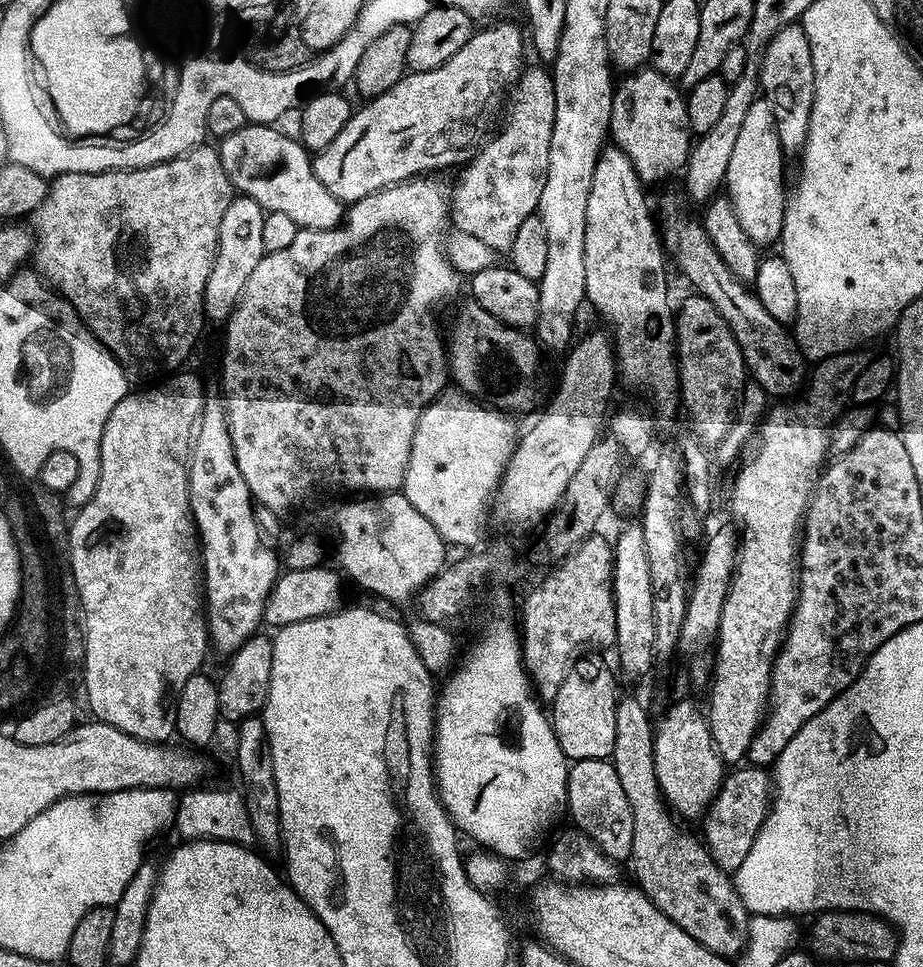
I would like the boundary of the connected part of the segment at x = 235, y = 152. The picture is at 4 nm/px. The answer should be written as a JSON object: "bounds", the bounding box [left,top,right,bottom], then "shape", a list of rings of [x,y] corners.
{"bounds":[218,122,346,230],"shape":[[[251,122],[244,125],[242,130],[235,134],[219,137],[218,151],[222,158],[223,169],[230,178],[233,189],[239,195],[254,198],[258,206],[263,208],[265,213],[283,213],[295,222],[299,229],[309,228],[310,230],[330,230],[344,223],[346,206],[318,178],[312,169],[312,156],[307,148],[300,143],[295,135],[287,136],[284,132],[279,132],[279,127],[271,124],[253,124]]]}

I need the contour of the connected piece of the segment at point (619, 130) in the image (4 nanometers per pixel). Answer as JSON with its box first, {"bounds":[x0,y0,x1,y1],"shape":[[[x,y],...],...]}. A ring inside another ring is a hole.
{"bounds":[608,66,690,184],"shape":[[[651,66],[625,76],[628,77],[615,85],[612,94],[608,123],[610,140],[624,151],[626,158],[630,158],[641,184],[660,184],[676,171],[677,175],[688,163],[690,132],[684,105],[685,93],[669,77]]]}

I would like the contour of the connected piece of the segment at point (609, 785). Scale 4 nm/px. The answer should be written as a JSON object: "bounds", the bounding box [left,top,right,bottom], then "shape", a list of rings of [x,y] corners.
{"bounds":[566,759,634,862],"shape":[[[611,759],[577,760],[568,769],[568,802],[566,812],[572,815],[571,823],[585,832],[609,858],[617,862],[627,861],[632,855],[634,842],[634,818],[630,814],[630,802],[622,791],[622,782],[614,774]]]}

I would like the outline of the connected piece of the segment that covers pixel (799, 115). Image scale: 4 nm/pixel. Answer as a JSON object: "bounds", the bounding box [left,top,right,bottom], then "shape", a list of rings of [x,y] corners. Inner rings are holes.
{"bounds":[760,23,814,154],"shape":[[[799,23],[787,24],[764,47],[760,62],[760,92],[774,110],[774,122],[780,145],[785,154],[803,153],[806,134],[810,126],[810,110],[814,98],[814,62],[810,42]]]}

